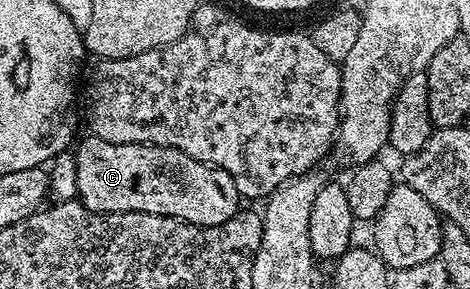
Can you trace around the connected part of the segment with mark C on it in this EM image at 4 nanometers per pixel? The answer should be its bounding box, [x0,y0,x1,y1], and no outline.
[75,134,243,227]

